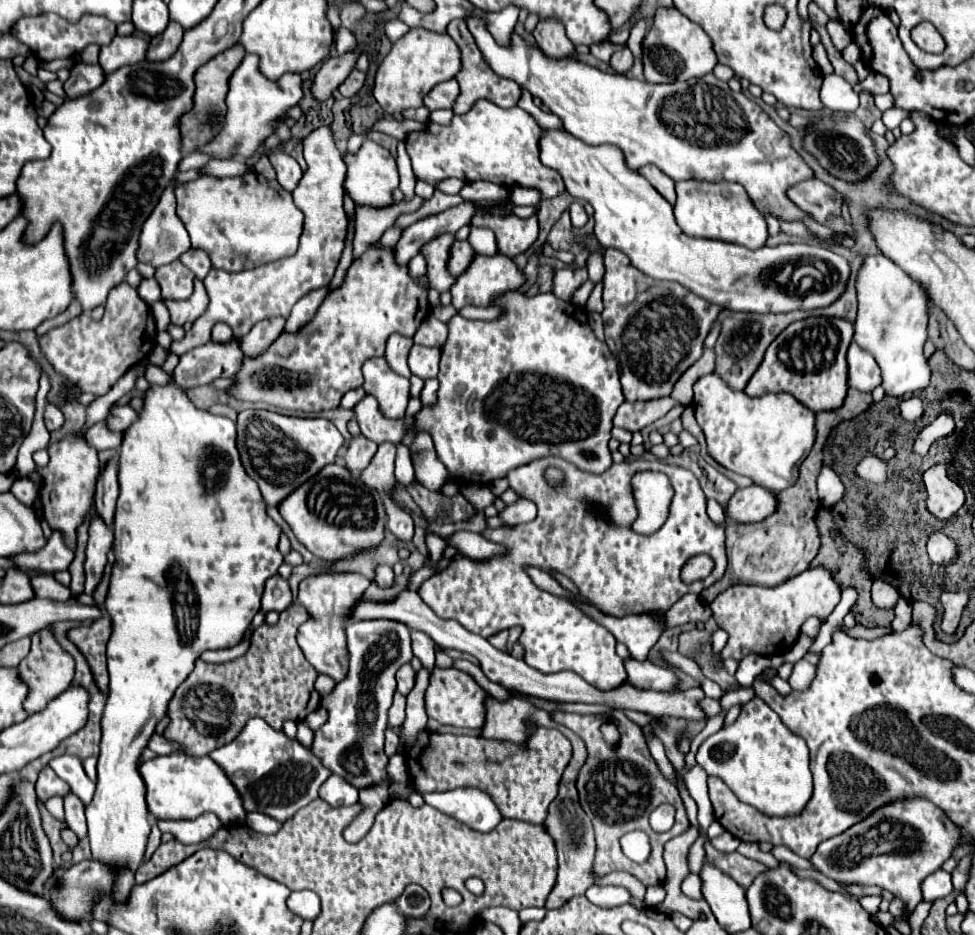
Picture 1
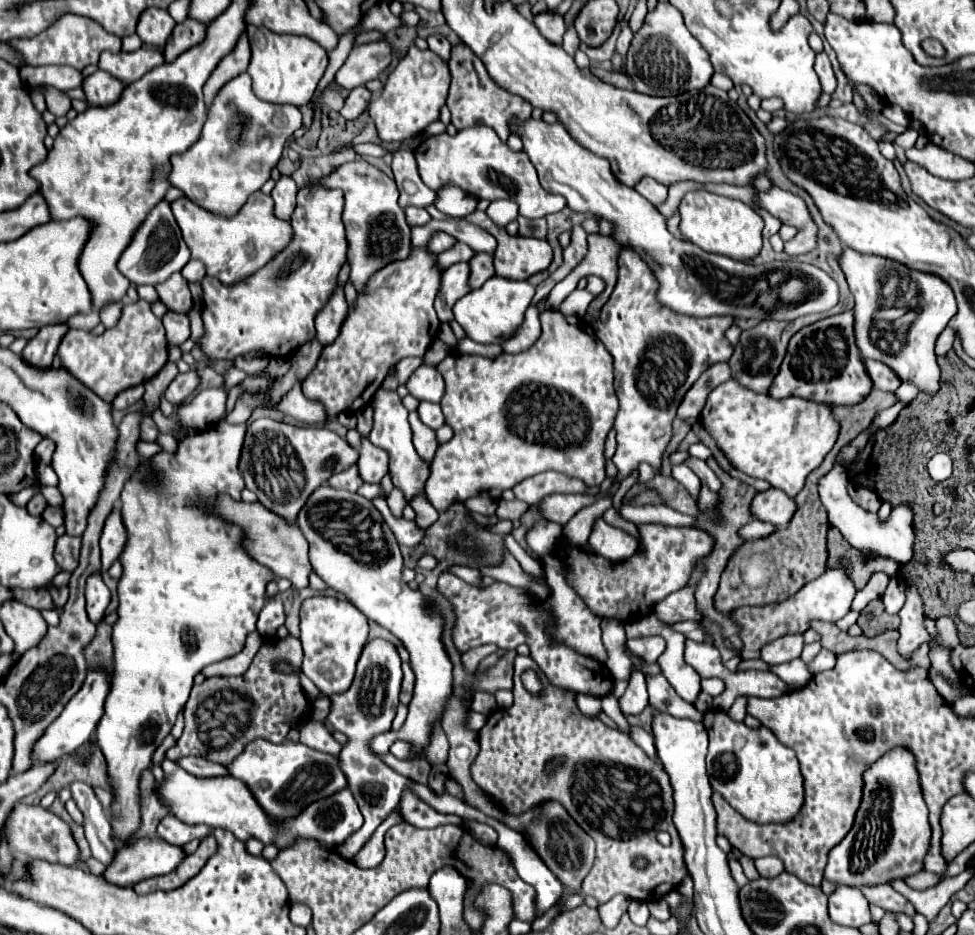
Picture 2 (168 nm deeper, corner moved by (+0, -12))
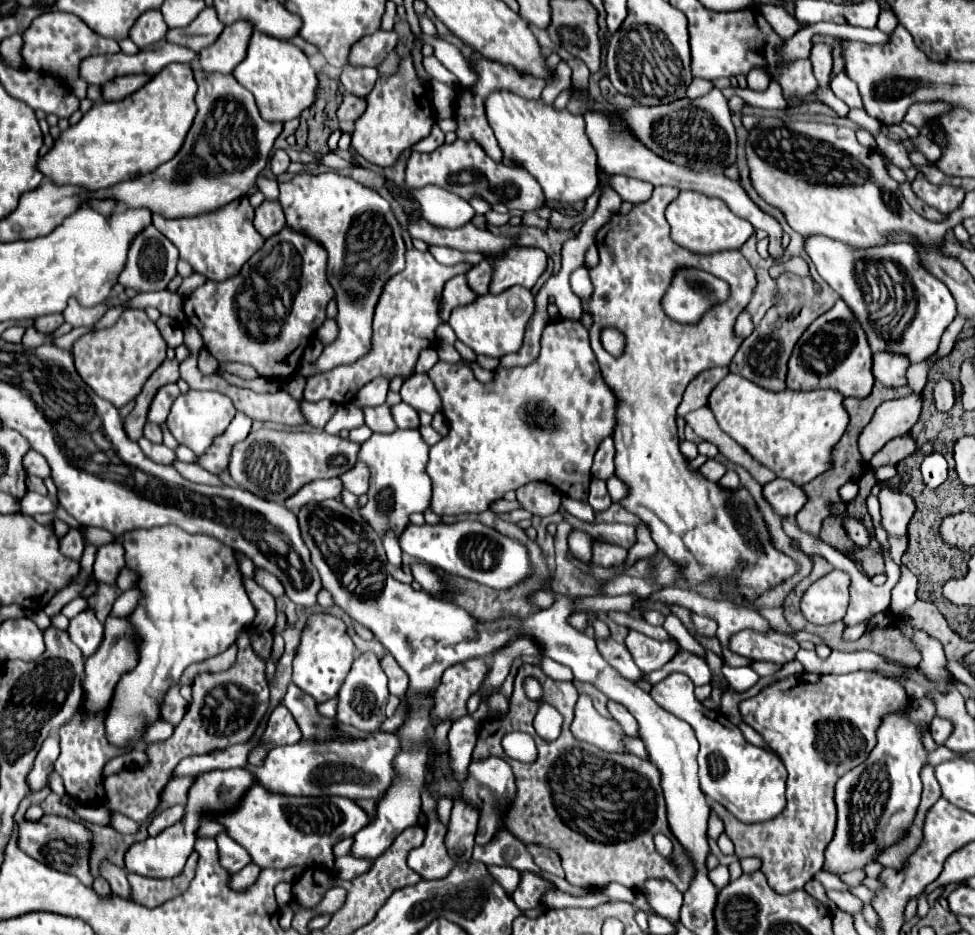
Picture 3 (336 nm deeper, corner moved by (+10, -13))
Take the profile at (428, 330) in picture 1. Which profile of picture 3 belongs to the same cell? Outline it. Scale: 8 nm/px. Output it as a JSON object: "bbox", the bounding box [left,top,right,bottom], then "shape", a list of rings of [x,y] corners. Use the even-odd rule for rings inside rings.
{"bbox":[354,377,388,409],"shape":[[[378,377],[378,379],[370,381],[368,385],[364,385],[364,387],[356,393],[354,405],[356,405],[358,409],[382,405],[382,403],[386,401],[386,391],[388,391],[388,379]]]}

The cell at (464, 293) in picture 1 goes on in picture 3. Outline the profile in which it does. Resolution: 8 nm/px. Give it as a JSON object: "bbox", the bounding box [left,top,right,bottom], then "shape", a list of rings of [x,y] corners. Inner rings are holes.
{"bbox":[450,285,532,357],"shape":[[[521,285],[510,287],[500,295],[480,295],[474,303],[466,307],[458,307],[450,315],[450,327],[454,329],[456,337],[470,347],[476,355],[486,357],[504,357],[508,353],[514,353],[522,347],[526,325],[532,317],[532,293]]]}

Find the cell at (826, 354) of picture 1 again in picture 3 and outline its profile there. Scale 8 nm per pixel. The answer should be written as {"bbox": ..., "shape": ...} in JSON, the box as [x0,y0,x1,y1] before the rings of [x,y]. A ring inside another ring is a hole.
{"bbox":[788,299,874,397],"shape":[[[840,299],[830,311],[820,315],[800,337],[800,341],[794,347],[794,353],[788,361],[788,389],[794,391],[808,391],[808,389],[836,389],[844,397],[866,397],[872,389],[874,375],[872,375],[872,349],[868,349],[868,339],[864,335],[864,329],[860,327],[860,321],[852,315],[852,309]]]}

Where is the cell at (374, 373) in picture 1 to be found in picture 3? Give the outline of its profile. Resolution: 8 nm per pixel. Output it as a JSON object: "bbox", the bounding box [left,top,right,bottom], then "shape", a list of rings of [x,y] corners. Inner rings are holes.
{"bbox":[358,429,430,539],"shape":[[[396,429],[396,433],[374,433],[360,449],[358,459],[370,469],[368,503],[360,515],[370,523],[378,535],[392,531],[400,539],[400,531],[408,527],[412,513],[422,513],[430,503],[430,477],[426,475],[428,445],[422,441],[418,429]]]}

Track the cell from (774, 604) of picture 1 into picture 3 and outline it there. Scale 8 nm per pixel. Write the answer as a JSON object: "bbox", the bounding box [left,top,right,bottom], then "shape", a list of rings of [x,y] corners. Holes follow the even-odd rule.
{"bbox":[802,571,850,625],"shape":[[[832,571],[818,579],[802,597],[802,613],[810,623],[830,625],[844,619],[848,607],[850,577],[844,571]]]}

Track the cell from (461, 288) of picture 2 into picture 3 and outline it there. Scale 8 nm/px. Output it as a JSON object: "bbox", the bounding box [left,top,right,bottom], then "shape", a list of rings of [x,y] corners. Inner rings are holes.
{"bbox":[440,275,476,321],"shape":[[[458,275],[454,279],[450,279],[446,285],[444,285],[444,291],[442,291],[442,305],[440,305],[440,317],[444,321],[448,321],[450,313],[456,309],[456,307],[462,307],[462,305],[468,305],[476,301],[476,293],[468,287],[466,283],[466,277],[464,275]]]}

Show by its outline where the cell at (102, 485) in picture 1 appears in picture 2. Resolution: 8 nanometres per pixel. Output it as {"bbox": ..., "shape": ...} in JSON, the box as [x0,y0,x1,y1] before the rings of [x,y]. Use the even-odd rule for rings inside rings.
{"bbox":[100,506,126,572],"shape":[[[120,506],[112,510],[112,514],[106,518],[102,536],[100,536],[100,548],[102,548],[102,572],[110,568],[110,564],[120,556],[122,546],[126,542],[126,530],[120,518]]]}

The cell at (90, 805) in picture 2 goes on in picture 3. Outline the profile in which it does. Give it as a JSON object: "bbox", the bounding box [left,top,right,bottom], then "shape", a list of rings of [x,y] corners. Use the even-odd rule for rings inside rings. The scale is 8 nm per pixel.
{"bbox":[100,861,132,899],"shape":[[[106,861],[106,863],[102,863],[100,871],[102,871],[102,877],[110,883],[112,891],[114,891],[118,897],[132,899],[130,883],[128,883],[128,879],[126,879],[126,871],[124,871],[124,869],[120,869],[120,867],[116,867],[116,865],[112,865],[112,863]]]}

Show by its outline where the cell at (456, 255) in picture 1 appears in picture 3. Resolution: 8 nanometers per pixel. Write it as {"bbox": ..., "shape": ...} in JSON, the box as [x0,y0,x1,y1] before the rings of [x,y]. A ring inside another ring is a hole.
{"bbox":[466,261,492,295],"shape":[[[482,261],[478,265],[472,267],[472,271],[466,273],[468,285],[474,293],[478,295],[486,295],[488,293],[488,285],[492,281],[492,265],[488,261]]]}

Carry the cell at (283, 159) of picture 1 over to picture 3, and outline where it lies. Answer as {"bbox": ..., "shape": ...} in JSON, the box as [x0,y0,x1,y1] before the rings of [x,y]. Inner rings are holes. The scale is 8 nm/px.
{"bbox":[254,201,286,239],"shape":[[[264,201],[258,209],[256,209],[256,217],[254,217],[254,227],[256,231],[268,239],[276,233],[280,233],[284,229],[286,221],[284,221],[284,213],[280,209],[278,201]]]}

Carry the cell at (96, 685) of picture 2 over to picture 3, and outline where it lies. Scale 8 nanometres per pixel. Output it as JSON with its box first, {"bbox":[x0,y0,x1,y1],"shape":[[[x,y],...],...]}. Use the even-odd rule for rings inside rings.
{"bbox":[82,617,140,711],"shape":[[[108,617],[106,619],[104,641],[100,645],[100,651],[96,651],[92,657],[86,659],[86,679],[82,683],[82,687],[86,689],[88,707],[92,707],[92,711],[98,711],[100,707],[110,705],[114,687],[118,685],[120,677],[126,675],[138,663],[138,647],[140,647],[140,635],[136,635],[136,629],[128,621],[128,617]]]}

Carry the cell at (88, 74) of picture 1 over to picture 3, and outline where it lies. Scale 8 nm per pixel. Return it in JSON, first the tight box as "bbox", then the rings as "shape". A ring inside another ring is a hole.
{"bbox":[102,75,152,101],"shape":[[[124,75],[124,77],[116,77],[110,83],[102,85],[102,97],[106,101],[120,101],[120,99],[128,97],[130,93],[138,91],[150,79],[152,79],[152,75]]]}

